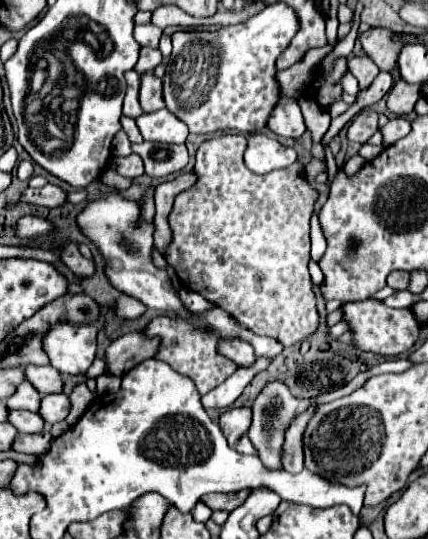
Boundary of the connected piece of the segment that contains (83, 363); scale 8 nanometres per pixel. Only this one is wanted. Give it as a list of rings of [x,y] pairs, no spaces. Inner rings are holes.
[[[52,325],[42,339],[50,365],[68,375],[86,373],[96,355],[96,335],[98,329],[94,325]]]

